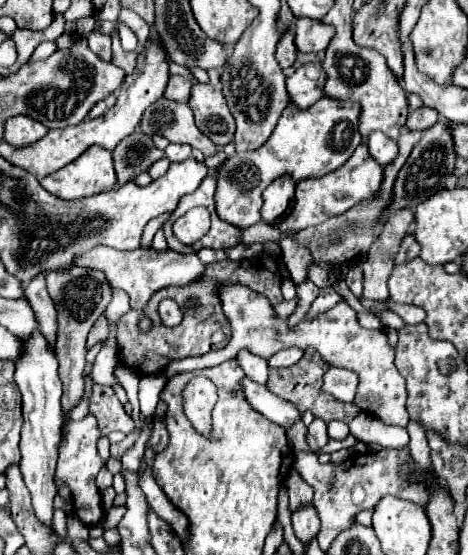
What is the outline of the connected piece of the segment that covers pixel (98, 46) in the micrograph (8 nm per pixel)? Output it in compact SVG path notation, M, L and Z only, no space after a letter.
M97 21L94 29L86 36L89 48L100 55L104 61L112 61L112 43L109 35L102 35L98 29L100 21Z

